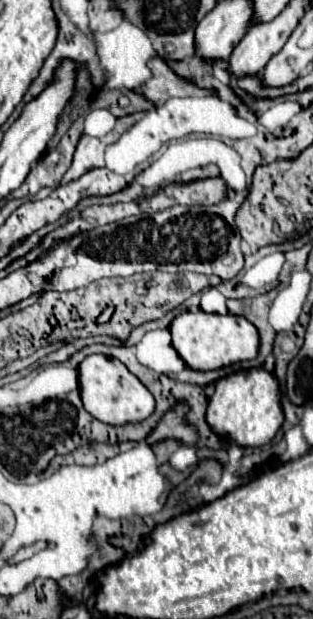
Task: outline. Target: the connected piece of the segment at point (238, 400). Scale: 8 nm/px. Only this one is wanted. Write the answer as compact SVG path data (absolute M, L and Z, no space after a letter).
M265 369L239 371L215 383L215 393L209 399L205 419L221 439L239 447L261 447L275 437L277 429L283 423L279 399L279 383L273 373L267 373Z

